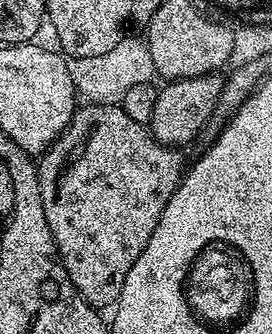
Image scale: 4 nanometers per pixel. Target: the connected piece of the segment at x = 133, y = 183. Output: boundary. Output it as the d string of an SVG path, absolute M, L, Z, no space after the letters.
M85 103L77 107L71 122L61 132L60 137L39 157L36 173L42 186L42 206L46 210L46 222L50 222L50 234L54 234L56 249L60 255L62 266L70 278L70 282L82 294L87 304L91 304L97 310L111 309L122 294L122 282L126 282L126 274L130 274L130 266L138 262L138 254L146 250L146 242L150 242L150 234L154 234L154 226L158 226L158 218L162 218L162 210L166 210L166 202L176 193L176 188L183 180L186 171L186 163L179 156L179 151L173 150L167 144L159 144L152 137L151 131L145 125L134 122L130 114L119 103L117 104L94 104Z

